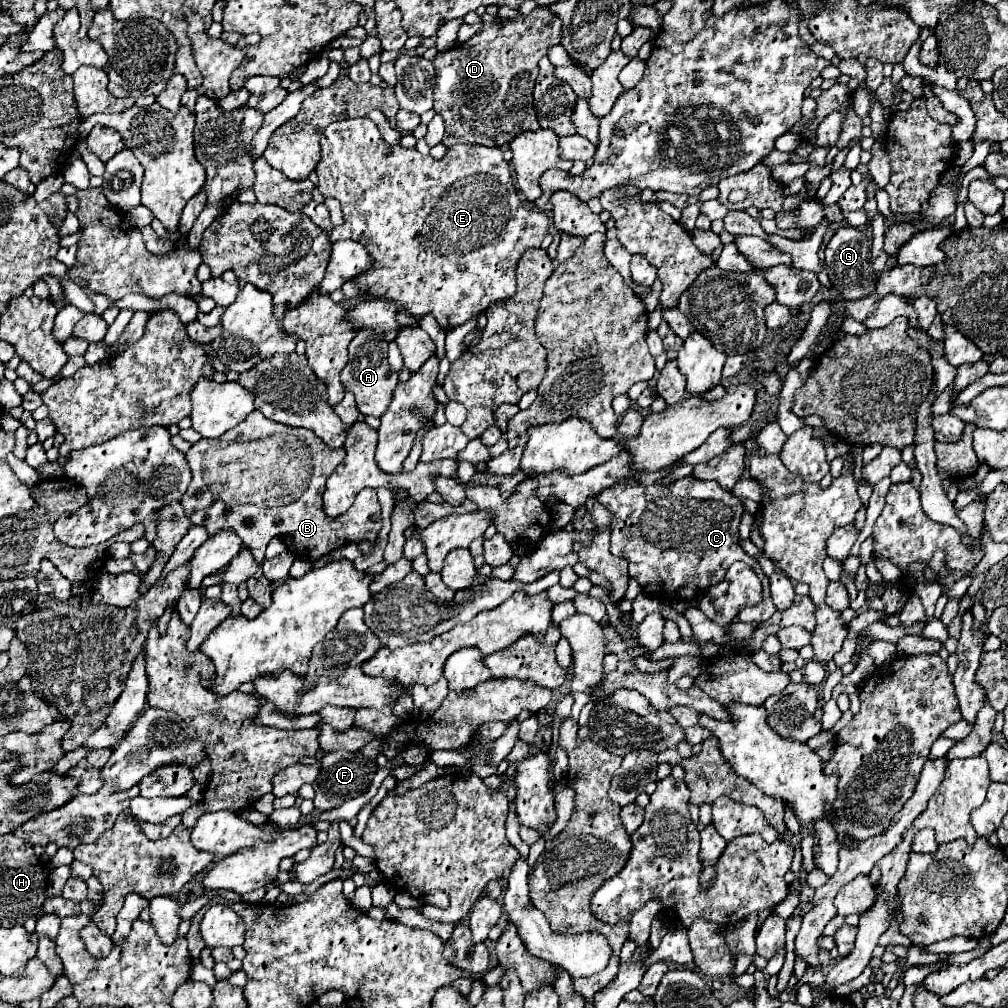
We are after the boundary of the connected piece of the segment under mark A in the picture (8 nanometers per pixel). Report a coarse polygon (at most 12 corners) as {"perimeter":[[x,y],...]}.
{"perimeter":[[357,330],[341,372],[357,410],[381,416],[399,374],[389,370],[387,342]]}

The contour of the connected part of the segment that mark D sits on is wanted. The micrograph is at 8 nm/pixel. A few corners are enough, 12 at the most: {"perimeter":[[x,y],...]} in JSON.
{"perimeter":[[537,6],[433,60],[445,146],[539,130],[537,62],[561,20]]}

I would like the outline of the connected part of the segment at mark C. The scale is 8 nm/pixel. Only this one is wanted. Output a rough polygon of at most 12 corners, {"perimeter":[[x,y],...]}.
{"perimeter":[[713,480],[601,490],[611,552],[659,600],[697,600],[741,560],[743,502]]}

